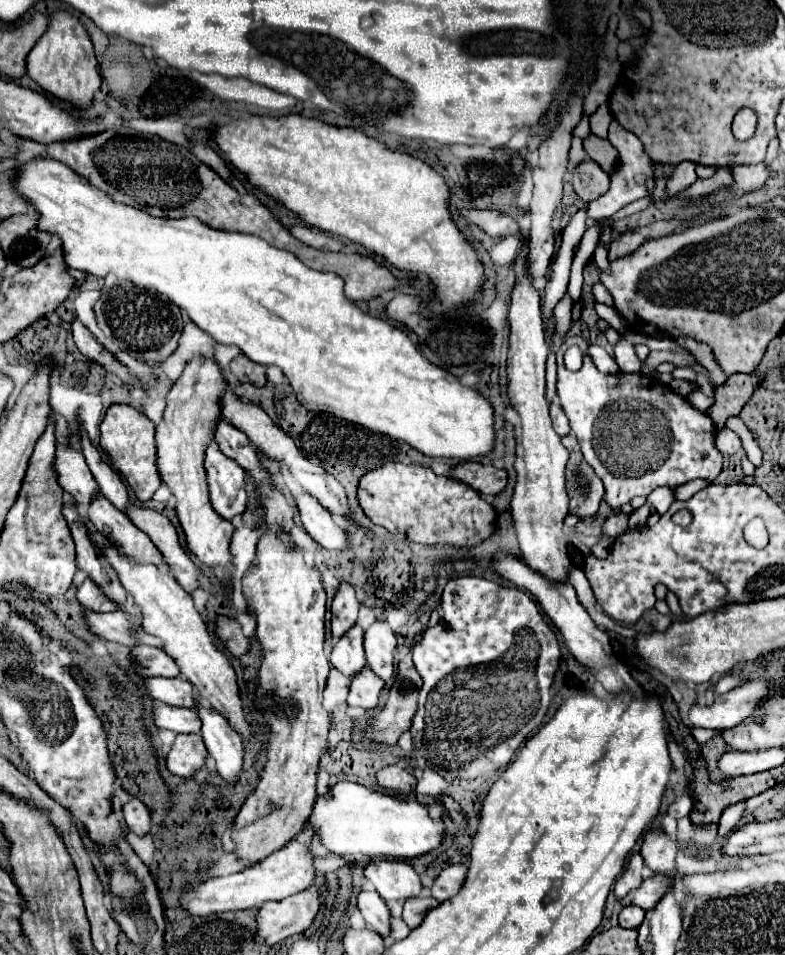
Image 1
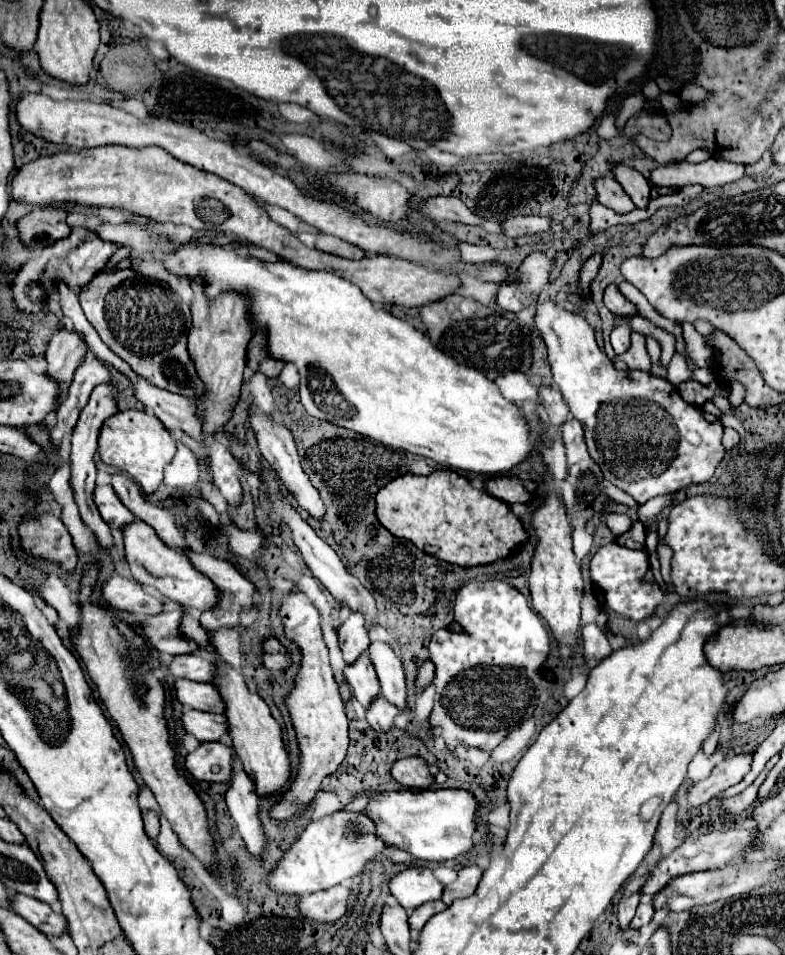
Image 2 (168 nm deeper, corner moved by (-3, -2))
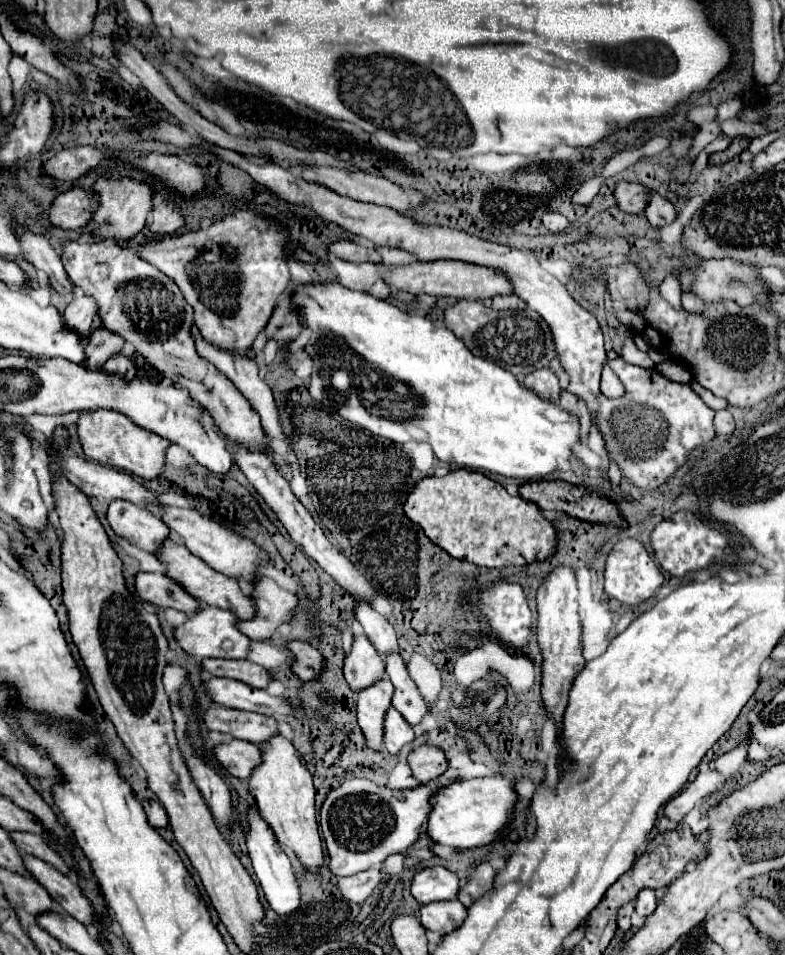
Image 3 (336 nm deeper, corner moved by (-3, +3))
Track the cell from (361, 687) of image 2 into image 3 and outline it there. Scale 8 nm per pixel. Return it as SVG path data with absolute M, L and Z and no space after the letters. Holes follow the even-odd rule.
M383 678L379 684L371 684L363 692L357 692L357 720L365 734L367 746L383 748L383 716L391 706L393 684Z

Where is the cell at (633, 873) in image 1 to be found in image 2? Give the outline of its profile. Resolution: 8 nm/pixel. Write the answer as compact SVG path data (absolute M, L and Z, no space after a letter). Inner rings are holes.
M631 891L627 897L621 897L619 907L617 907L617 917L619 917L619 927L623 931L629 929L629 923L631 923L633 915L635 915L635 909L639 905L639 899L641 899L641 895L637 891Z

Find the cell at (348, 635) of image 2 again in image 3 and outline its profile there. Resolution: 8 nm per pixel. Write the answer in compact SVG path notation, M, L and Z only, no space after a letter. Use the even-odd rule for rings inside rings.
M359 634L353 638L353 644L345 656L343 674L353 692L359 692L367 688L369 684L383 678L383 660L375 648L371 648L371 642L367 636Z

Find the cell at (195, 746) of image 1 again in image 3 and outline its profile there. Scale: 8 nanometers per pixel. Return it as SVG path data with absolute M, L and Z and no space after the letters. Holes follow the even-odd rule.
M231 740L231 742L221 742L213 748L213 758L235 778L249 778L251 770L255 768L255 764L259 764L259 746L245 742L245 740Z

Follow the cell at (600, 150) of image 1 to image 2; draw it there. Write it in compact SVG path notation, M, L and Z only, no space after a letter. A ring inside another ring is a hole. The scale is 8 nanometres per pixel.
M617 165L613 169L613 173L615 173L615 179L623 185L625 193L633 199L633 203L639 209L647 209L647 203L649 203L649 197L651 197L649 181L639 171L625 167L625 165Z

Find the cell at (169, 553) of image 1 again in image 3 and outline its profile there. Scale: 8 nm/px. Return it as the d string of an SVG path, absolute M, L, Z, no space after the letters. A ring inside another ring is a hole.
M259 576L259 584L251 584L251 588L249 596L255 600L255 616L251 620L239 620L239 632L251 640L265 640L287 620L287 614L297 606L297 596L267 576Z

